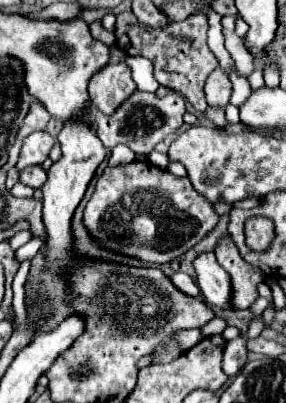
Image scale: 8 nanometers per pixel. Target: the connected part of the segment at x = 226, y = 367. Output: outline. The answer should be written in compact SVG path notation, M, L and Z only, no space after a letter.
M237 337L225 345L225 359L223 359L223 371L229 377L235 377L243 365L247 363L247 339Z

